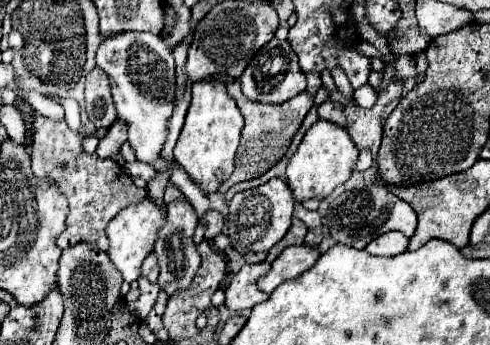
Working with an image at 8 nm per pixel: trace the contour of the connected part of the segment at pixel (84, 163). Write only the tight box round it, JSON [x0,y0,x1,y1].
[31,111,147,251]

